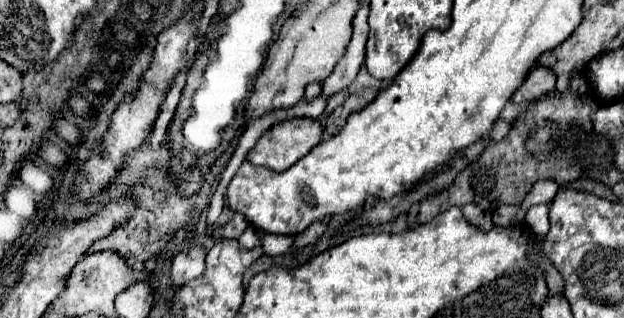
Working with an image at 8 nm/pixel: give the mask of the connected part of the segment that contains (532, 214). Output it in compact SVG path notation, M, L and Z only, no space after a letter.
M546 204L532 206L532 208L526 212L526 224L532 228L534 234L538 234L538 236L546 236L548 228L550 228L548 218L546 218Z

